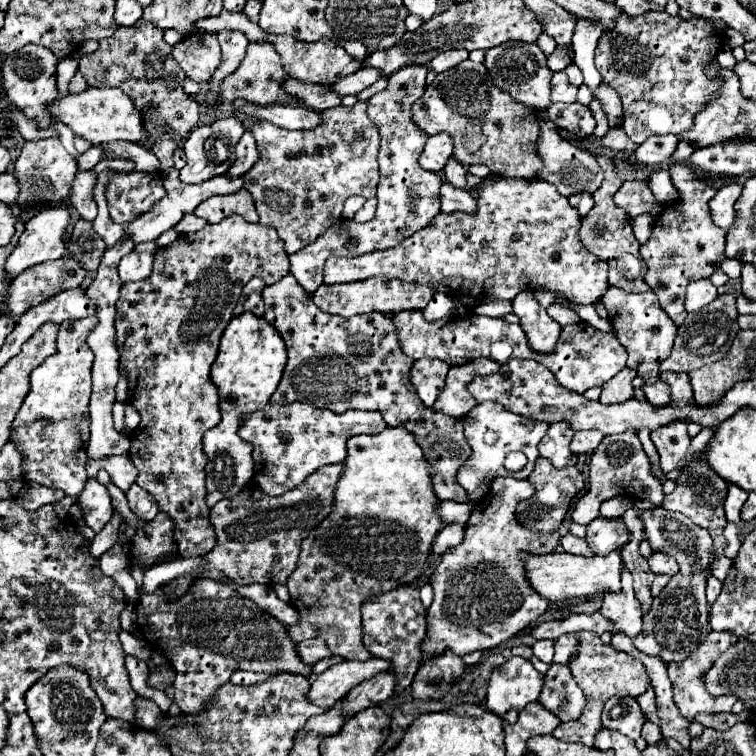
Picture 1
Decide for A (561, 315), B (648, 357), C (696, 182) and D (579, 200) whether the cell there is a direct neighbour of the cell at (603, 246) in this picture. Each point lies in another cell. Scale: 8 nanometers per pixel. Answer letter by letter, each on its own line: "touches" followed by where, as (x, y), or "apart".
A: apart
B: touches (630, 292)
C: touches (646, 268)
D: touches (591, 208)

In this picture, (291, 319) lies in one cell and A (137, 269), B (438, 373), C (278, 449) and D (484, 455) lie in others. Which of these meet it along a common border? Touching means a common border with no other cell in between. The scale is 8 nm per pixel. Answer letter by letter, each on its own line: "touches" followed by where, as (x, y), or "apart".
A: apart
B: touches (415, 388)
C: touches (310, 405)
D: touches (463, 462)

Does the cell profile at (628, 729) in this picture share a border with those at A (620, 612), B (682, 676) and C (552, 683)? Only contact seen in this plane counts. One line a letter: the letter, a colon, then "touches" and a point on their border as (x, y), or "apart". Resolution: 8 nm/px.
A: apart
B: apart
C: apart

